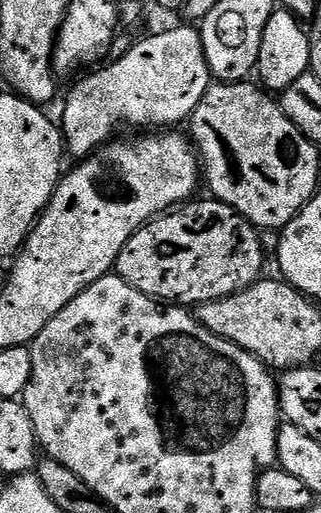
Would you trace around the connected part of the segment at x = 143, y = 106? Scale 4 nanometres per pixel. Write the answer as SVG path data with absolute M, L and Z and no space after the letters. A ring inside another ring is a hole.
M193 25L185 26L189 27L173 27L170 31L161 31L158 35L149 35L146 39L139 40L134 47L127 48L114 63L106 62L90 70L81 77L86 79L79 80L70 89L69 96L65 99L65 112L59 118L59 126L68 154L73 154L74 160L88 159L94 151L104 147L118 134L117 127L173 129L178 126L176 123L181 123L184 119L186 122L192 116L199 101L203 101L203 93L207 93L211 76L207 57L203 53L200 30Z

